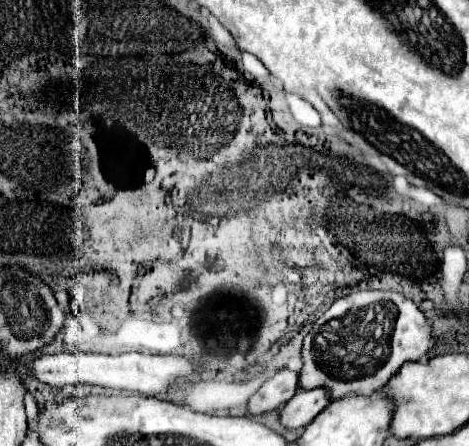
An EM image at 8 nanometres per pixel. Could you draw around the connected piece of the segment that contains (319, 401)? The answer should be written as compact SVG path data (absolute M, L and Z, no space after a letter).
M299 388L297 394L285 404L285 408L279 414L281 426L297 430L307 426L323 408L327 408L329 398L327 390L315 388L315 390L303 390Z

